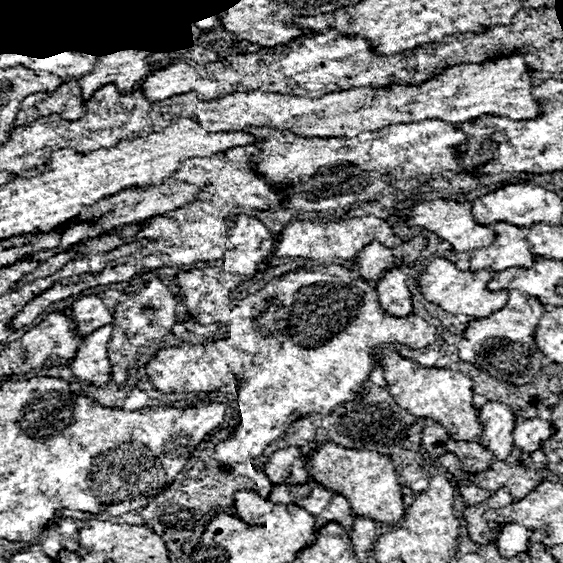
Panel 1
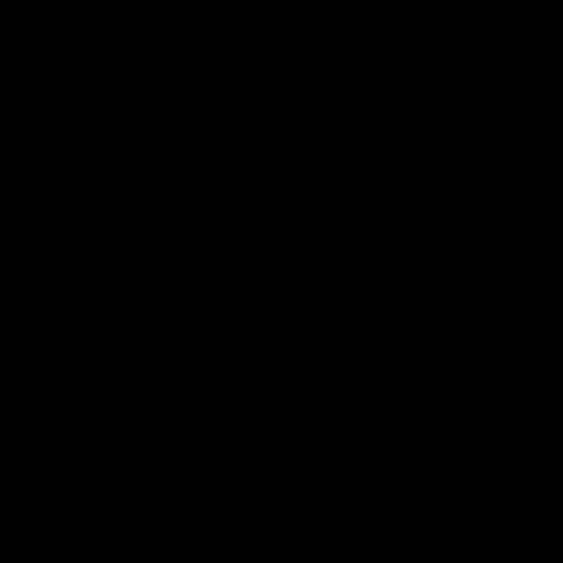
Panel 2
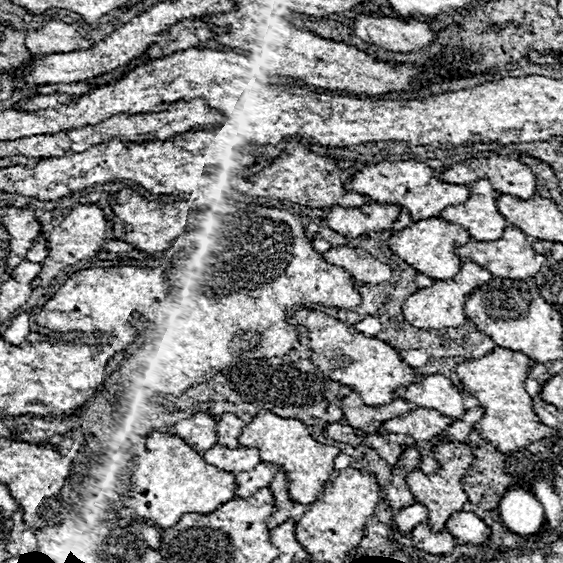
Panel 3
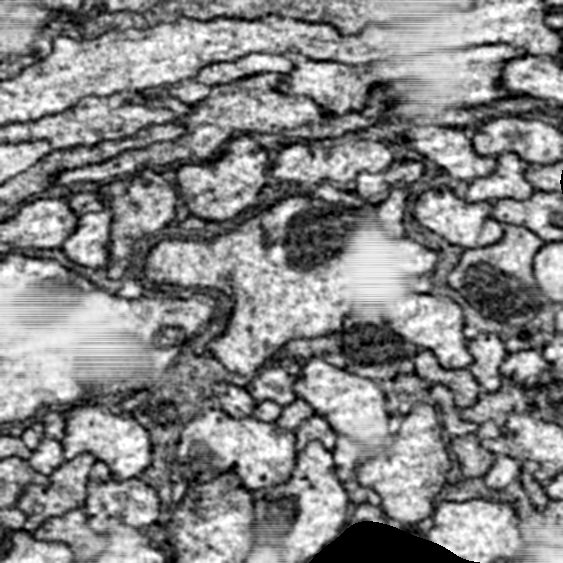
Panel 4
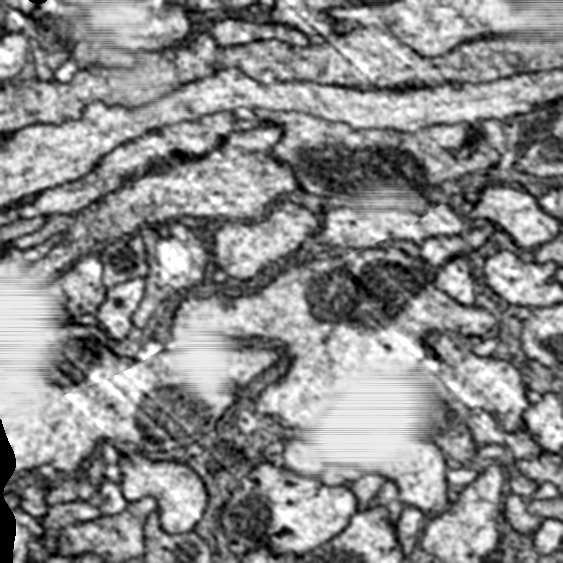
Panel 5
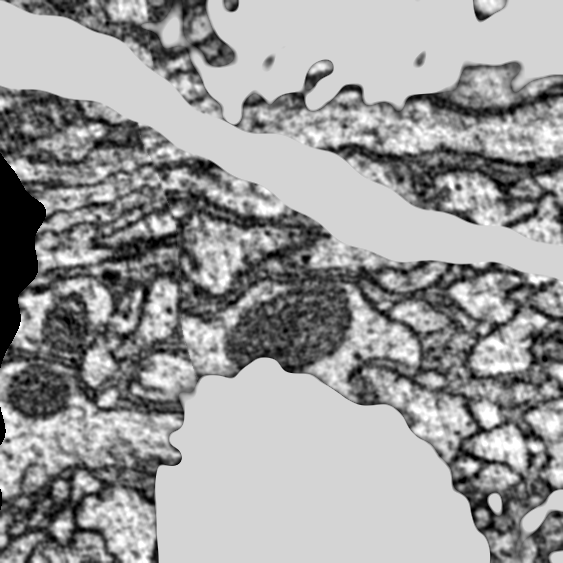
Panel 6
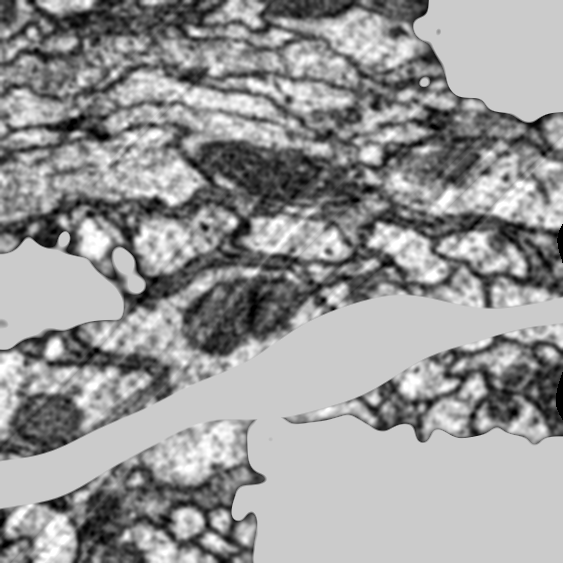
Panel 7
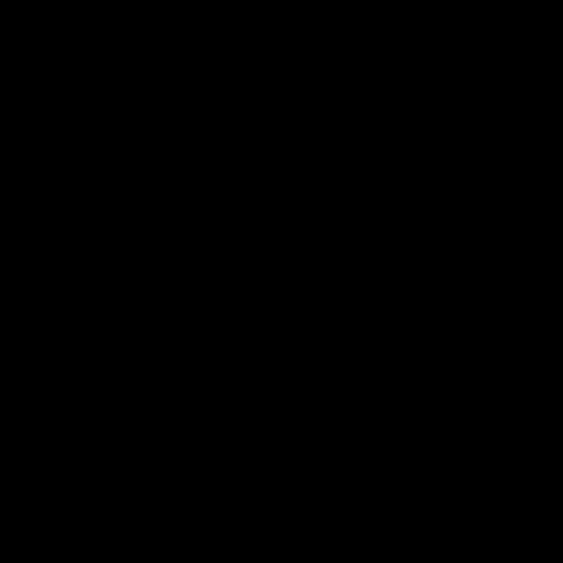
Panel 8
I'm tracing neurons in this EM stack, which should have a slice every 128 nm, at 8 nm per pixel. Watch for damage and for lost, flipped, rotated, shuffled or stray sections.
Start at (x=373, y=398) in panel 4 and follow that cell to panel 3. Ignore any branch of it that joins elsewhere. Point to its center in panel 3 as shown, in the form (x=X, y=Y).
(x=287, y=444)

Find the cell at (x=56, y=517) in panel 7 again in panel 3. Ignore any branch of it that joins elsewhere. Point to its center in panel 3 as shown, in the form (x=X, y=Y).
(x=34, y=473)

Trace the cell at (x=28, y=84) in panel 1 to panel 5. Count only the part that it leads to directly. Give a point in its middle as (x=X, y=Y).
(x=57, y=27)

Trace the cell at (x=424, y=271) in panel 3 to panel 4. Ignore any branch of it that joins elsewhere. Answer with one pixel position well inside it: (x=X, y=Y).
(x=466, y=224)

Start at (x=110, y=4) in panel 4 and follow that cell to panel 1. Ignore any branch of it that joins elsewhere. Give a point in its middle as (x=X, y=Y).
(x=178, y=79)

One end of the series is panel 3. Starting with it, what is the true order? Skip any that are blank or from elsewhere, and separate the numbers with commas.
3, 6, 7, 5, 1, 4

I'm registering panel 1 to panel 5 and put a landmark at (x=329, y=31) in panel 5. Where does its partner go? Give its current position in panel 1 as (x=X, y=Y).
(x=265, y=44)

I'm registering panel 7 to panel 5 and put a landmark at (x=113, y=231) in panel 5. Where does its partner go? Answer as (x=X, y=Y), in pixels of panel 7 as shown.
(x=43, y=209)

